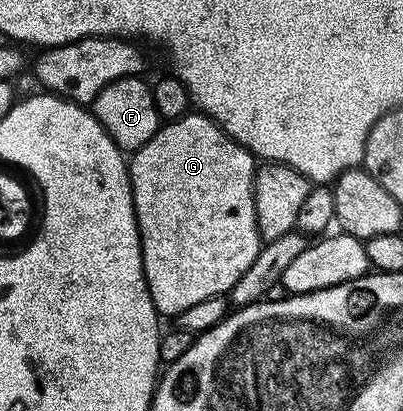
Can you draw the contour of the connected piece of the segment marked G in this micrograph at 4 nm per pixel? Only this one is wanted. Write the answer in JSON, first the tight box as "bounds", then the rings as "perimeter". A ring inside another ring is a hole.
{"bounds":[129,112,261,316],"perimeter":[[[188,112],[181,118],[173,118],[164,121],[159,130],[142,146],[134,151],[129,158],[131,172],[131,191],[133,192],[133,204],[135,205],[135,219],[139,225],[139,239],[143,249],[143,271],[149,288],[149,296],[153,300],[155,309],[160,315],[177,316],[185,312],[192,304],[201,300],[209,300],[226,295],[235,287],[237,280],[245,276],[245,268],[257,260],[257,252],[261,245],[259,229],[257,228],[257,212],[255,211],[255,171],[257,159],[250,154],[241,144],[237,144],[215,123],[215,121],[202,112]]]}

